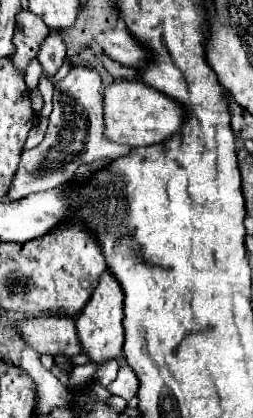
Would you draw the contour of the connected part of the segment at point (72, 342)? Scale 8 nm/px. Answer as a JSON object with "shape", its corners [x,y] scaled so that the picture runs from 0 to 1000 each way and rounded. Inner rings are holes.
{"shape":[[[115,756],[75,775],[75,789],[99,818],[138,833],[154,847],[257,847],[304,852],[328,847],[296,789],[296,761],[209,756],[209,761],[138,761]]]}

